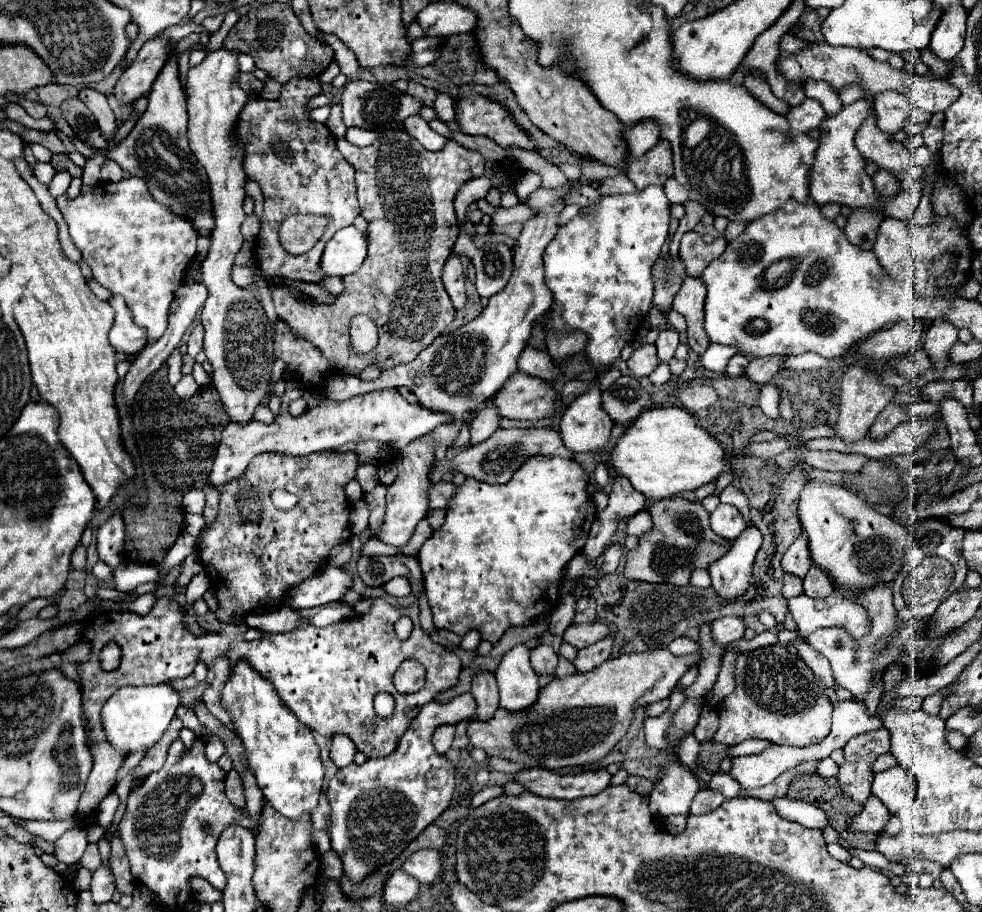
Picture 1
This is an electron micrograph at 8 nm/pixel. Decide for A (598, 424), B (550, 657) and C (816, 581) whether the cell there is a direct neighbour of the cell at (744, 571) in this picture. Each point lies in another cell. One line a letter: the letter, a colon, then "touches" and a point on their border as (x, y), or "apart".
A: apart
B: apart
C: apart

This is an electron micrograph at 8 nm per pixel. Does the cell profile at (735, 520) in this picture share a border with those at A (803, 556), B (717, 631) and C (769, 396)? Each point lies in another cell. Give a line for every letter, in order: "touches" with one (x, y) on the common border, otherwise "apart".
A: apart
B: apart
C: apart

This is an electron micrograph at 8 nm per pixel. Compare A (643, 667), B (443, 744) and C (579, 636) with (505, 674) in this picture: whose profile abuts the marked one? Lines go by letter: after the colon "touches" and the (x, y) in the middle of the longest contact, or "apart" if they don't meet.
A: touches (524, 708)
B: apart
C: apart

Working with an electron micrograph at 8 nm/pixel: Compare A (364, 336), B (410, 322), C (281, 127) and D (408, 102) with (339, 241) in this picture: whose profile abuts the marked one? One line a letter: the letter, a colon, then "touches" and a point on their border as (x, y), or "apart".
A: apart
B: touches (364, 258)
C: touches (324, 248)
D: apart

